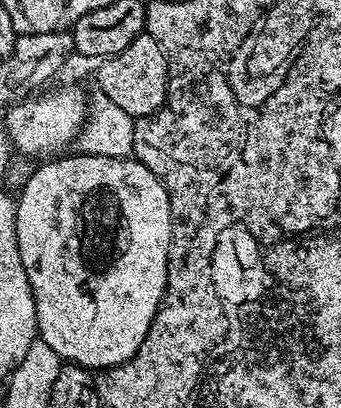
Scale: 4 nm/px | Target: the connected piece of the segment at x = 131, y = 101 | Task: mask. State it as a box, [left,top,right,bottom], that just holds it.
[97,34,170,118]

